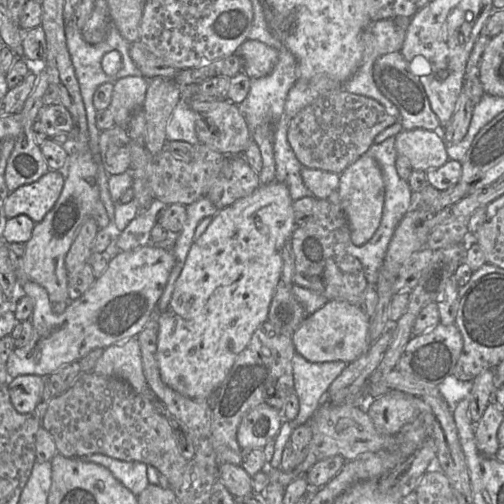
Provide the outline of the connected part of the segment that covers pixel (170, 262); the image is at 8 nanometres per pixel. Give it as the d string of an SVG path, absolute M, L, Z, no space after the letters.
M153 245L116 252L112 257L109 257L107 269L95 280L90 289L80 298L70 301L66 310L61 314L52 311L49 295L43 287L20 276L19 294L26 295L33 301L33 311L30 317L33 335L27 345L16 348L9 355L6 367L10 377L37 375L45 378L63 365L79 361L94 349L105 349L111 345L137 337L151 314L156 311L156 304L163 294L174 265L175 256L172 251L157 248Z

